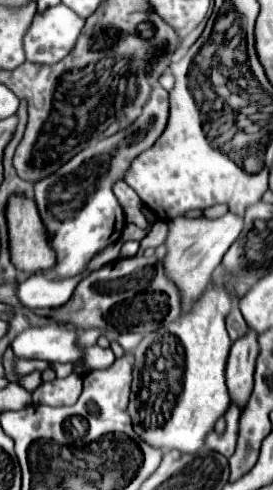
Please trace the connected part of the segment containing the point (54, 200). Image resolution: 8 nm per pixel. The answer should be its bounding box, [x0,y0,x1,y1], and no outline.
[35,87,169,279]

